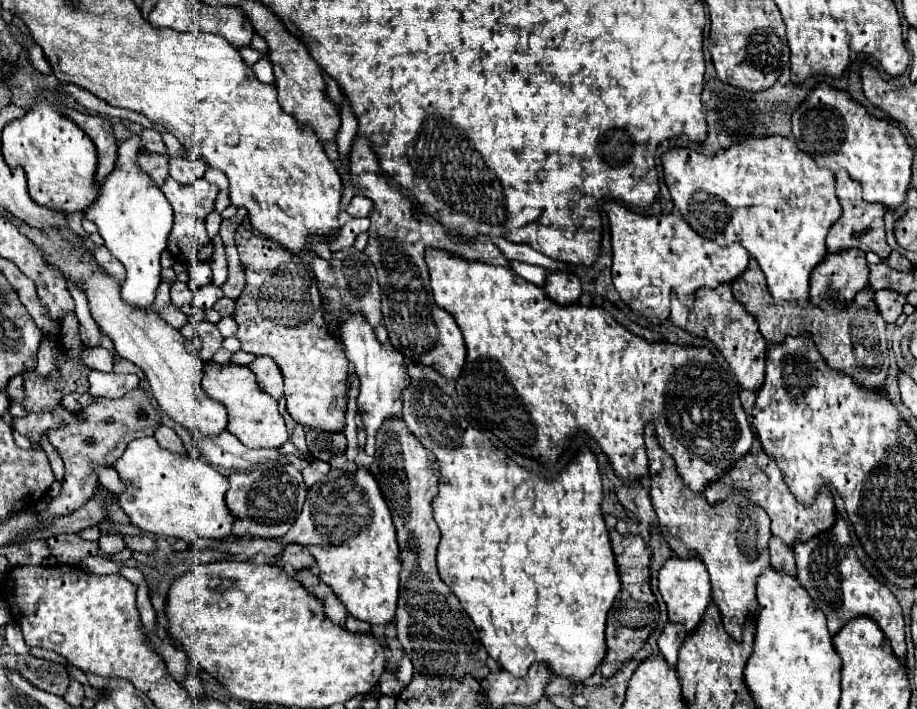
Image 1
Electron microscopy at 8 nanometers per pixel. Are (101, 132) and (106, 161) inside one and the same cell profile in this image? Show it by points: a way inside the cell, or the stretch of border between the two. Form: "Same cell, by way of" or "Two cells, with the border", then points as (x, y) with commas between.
Same cell, by way of (103, 147)

